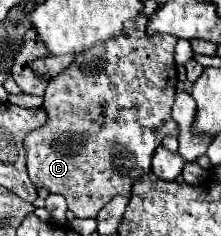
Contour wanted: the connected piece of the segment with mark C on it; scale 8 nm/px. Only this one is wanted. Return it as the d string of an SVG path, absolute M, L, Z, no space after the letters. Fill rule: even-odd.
M139 17L137 21L127 21L123 33L107 43L97 43L93 49L87 49L85 53L77 55L75 61L57 77L53 77L47 85L45 91L45 101L43 101L43 109L49 117L49 121L35 131L29 131L25 137L25 155L27 155L27 171L29 177L33 179L33 183L37 187L47 189L49 193L59 193L67 199L67 207L79 217L79 219L89 219L89 217L97 217L97 213L115 197L115 195L131 195L131 185L133 181L141 179L145 173L151 171L151 157L155 153L155 149L161 145L163 137L171 135L171 137L179 137L179 127L175 123L175 119L171 117L171 107L173 107L173 99L175 99L175 83L177 83L177 69L175 69L175 61L173 61L173 49L177 39L173 35L155 35L149 37L145 33L145 25L147 25L147 17Z

